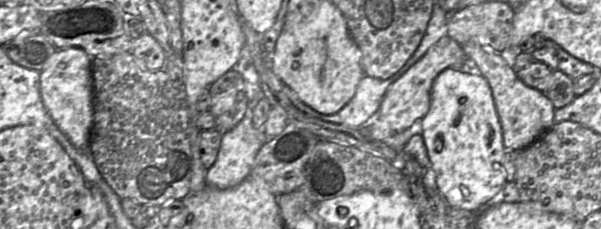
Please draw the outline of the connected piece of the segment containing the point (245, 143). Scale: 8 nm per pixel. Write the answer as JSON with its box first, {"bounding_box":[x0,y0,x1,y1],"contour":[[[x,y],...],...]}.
{"bounding_box":[207,108,268,189],"contour":[[[247,108],[243,119],[232,130],[222,134],[217,158],[207,171],[207,185],[218,189],[229,189],[250,177],[255,157],[268,139],[263,129],[257,129],[253,126],[252,110]]]}

